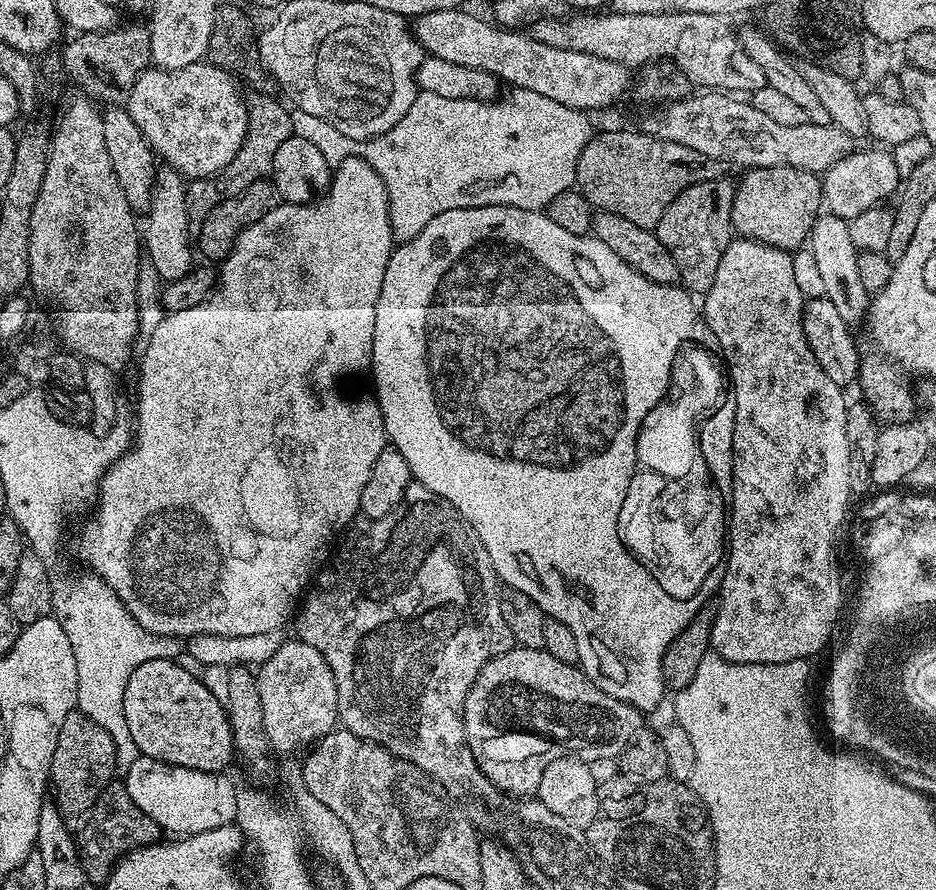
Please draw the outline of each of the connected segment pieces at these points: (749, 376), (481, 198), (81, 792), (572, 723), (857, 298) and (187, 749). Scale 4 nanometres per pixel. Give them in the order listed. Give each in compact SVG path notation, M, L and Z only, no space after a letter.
M733 238L718 262L718 274L714 274L714 286L702 296L702 315L716 339L716 347L728 374L728 382L734 398L734 422L732 423L732 498L726 517L726 563L724 577L720 579L720 591L715 601L716 617L712 623L711 651L731 664L781 664L795 660L808 660L816 656L828 644L840 607L844 604L844 592L840 589L840 572L836 569L836 535L844 524L848 512L848 500L853 499L850 490L850 442L846 442L846 410L849 401L844 400L845 389L830 382L826 370L818 366L818 358L810 354L806 346L806 334L802 330L802 314L806 297L794 282L792 252L766 246L757 240Z
M524 88L515 89L509 93L505 100L503 98L495 100L451 100L450 98L442 98L433 92L420 92L414 98L414 106L410 106L410 110L406 110L406 114L402 114L402 122L398 122L390 130L386 130L386 134L366 141L346 138L346 134L342 134L342 130L334 130L334 126L330 126L322 118L296 110L292 112L292 135L306 138L306 142L314 142L314 146L318 146L322 150L322 154L329 162L339 162L347 156L360 156L370 166L374 166L374 170L386 186L392 235L397 241L407 242L419 234L422 226L426 226L426 222L430 222L430 218L438 218L438 214L442 214L446 210L477 208L478 206L514 206L522 210L539 212L547 209L548 203L554 198L558 198L558 194L569 191L575 185L578 158L582 154L586 142L592 139L594 135L594 127L592 128L591 122L588 121L589 113L579 108L562 106L562 102L542 98L542 94L527 92Z
M79 710L71 712L66 722L62 722L62 730L58 730L50 773L51 795L56 795L54 803L69 828L79 829L87 820L94 802L105 786L113 783L115 776L112 775L117 772L114 738Z
M513 646L509 652L503 652L502 655L494 657L490 662L486 662L486 666L482 666L478 678L474 678L474 686L470 686L464 703L464 742L472 751L476 759L476 765L480 767L480 772L486 774L486 778L490 783L505 794L511 794L516 798L528 798L535 793L536 787L542 782L542 770L546 770L546 766L552 760L557 760L563 756L574 756L576 759L585 762L597 762L596 760L608 760L611 756L612 759L619 757L625 746L636 737L637 732L641 731L642 724L640 724L640 720L642 720L642 713L639 710L618 698L610 698L610 694L602 691L585 674L583 668L576 664L558 662L558 658L554 658L543 648L526 649Z
M824 212L815 220L809 236L808 250L814 254L821 279L825 284L826 296L837 307L842 320L850 326L856 326L867 317L871 304L871 293L868 293L862 283L858 271L859 252L854 246L847 221L836 215Z
M172 658L142 662L130 674L124 695L124 717L139 755L190 770L223 773L227 769L232 756L234 760L232 727L221 697L217 693L215 696L204 683L201 677L186 674Z

